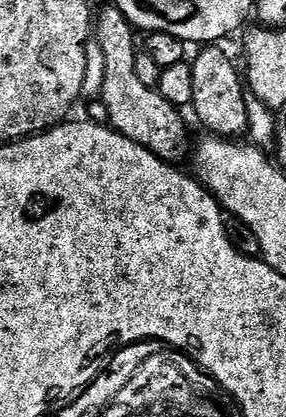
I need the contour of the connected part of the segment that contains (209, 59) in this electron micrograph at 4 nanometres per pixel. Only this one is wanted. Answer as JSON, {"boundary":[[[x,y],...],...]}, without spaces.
{"boundary":[[[206,46],[201,49],[202,56],[192,64],[192,83],[194,86],[194,99],[192,109],[198,115],[198,120],[207,129],[207,133],[219,138],[230,138],[235,135],[234,128],[242,132],[250,124],[250,112],[246,109],[246,96],[248,88],[244,83],[244,76],[238,73],[238,68],[221,52],[221,47]]]}

